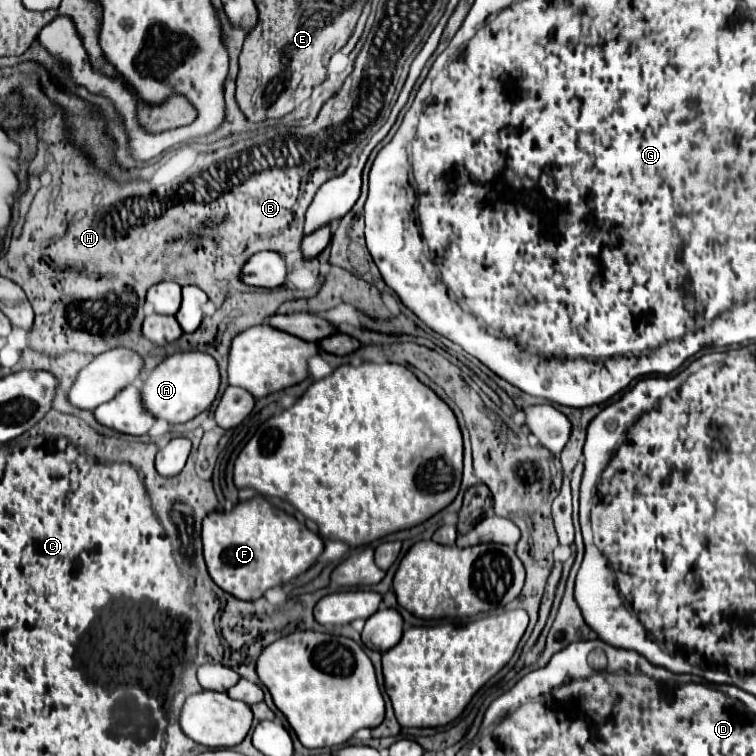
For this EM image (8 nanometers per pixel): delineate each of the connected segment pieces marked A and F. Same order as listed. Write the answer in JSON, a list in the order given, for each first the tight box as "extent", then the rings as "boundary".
[{"extent":[140,352,220,424],"boundary":[[[178,352],[178,354],[164,358],[150,374],[144,376],[140,384],[140,400],[142,400],[144,410],[148,414],[154,414],[156,420],[166,420],[170,424],[182,424],[182,422],[192,420],[200,412],[204,412],[206,408],[210,408],[210,404],[214,402],[218,394],[218,386],[220,386],[220,372],[212,356],[200,354],[200,352]]]},{"extent":[202,496,324,600],"boundary":[[[254,496],[246,502],[238,502],[232,512],[212,512],[202,522],[202,542],[204,542],[204,558],[210,572],[210,578],[228,594],[240,600],[256,600],[266,590],[274,586],[282,586],[292,578],[306,572],[320,552],[324,550],[324,542],[318,534],[310,532],[302,522],[286,512],[270,506],[262,496]]]}]

